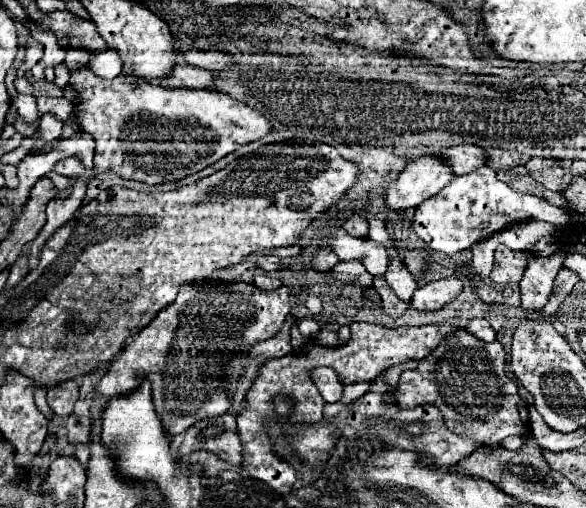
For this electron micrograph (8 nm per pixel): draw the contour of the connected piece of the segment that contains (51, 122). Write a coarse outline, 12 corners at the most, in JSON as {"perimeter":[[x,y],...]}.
{"perimeter":[[51,112],[41,116],[41,136],[31,150],[61,136],[63,122]]}

